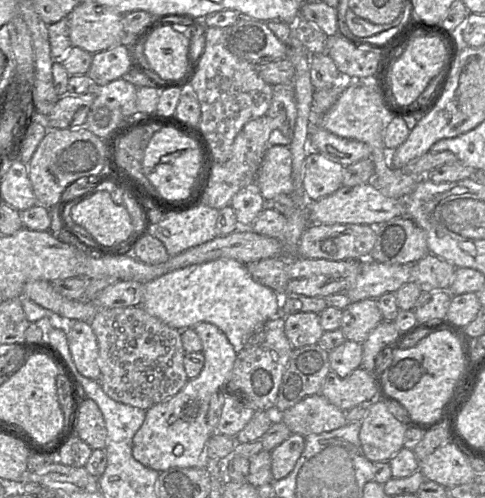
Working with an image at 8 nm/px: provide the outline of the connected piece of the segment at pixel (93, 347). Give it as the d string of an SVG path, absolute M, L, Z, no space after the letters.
M59 322L66 325L66 336L77 370L86 378L99 381L98 342L89 322Z

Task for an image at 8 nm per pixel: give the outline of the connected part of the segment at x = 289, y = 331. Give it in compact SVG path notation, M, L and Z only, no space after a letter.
M296 313L285 316L285 333L293 349L319 343L325 332L319 315Z

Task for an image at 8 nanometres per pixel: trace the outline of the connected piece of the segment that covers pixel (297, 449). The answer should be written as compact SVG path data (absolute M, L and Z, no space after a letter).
M292 434L286 441L271 451L271 471L274 481L288 476L305 449L306 438Z

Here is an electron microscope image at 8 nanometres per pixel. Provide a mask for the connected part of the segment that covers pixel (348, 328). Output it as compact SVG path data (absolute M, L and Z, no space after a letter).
M376 299L352 302L343 309L340 330L345 338L363 344L370 333L384 321Z

